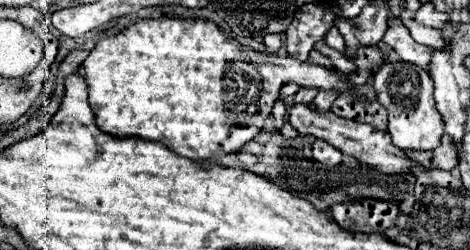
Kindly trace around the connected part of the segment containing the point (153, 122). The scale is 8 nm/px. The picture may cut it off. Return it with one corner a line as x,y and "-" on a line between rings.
163,16
163,18
157,18
157,20
139,20
137,24
129,26
127,30
123,30
121,34
113,36
113,38
103,38
99,40
99,44
91,50
91,54
87,56
87,60
83,62
83,76
85,76
85,82
89,86
89,102
91,102
91,108
95,112
95,120
97,120
97,126
115,136
115,138
143,138
143,140
155,140
155,142
161,142
165,144
169,150
173,150
175,154
179,156
185,156
185,158
191,158
195,162
203,162
207,158
221,158
221,156
227,156
227,154
233,154
237,150
241,150
247,142
251,142
263,128
263,122
265,118
271,114
273,110
273,102
279,98
279,90
283,84
287,82
295,82
303,88
315,88
315,90
327,90
327,92
335,92
337,96
341,94
347,94
347,92
355,92
355,86
351,86
347,74
335,70
335,68
325,68
325,66
319,66
319,64
311,64
311,62
299,62
295,60
293,56
265,56
263,62
247,62
243,60
243,50
241,46
231,40
229,36
225,36
213,22
209,20
191,20
191,18
173,18
173,16

